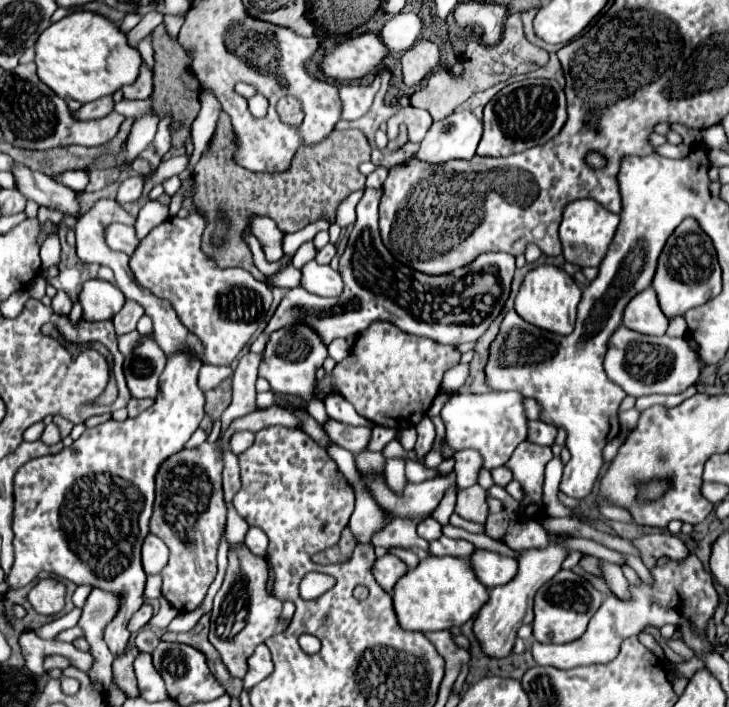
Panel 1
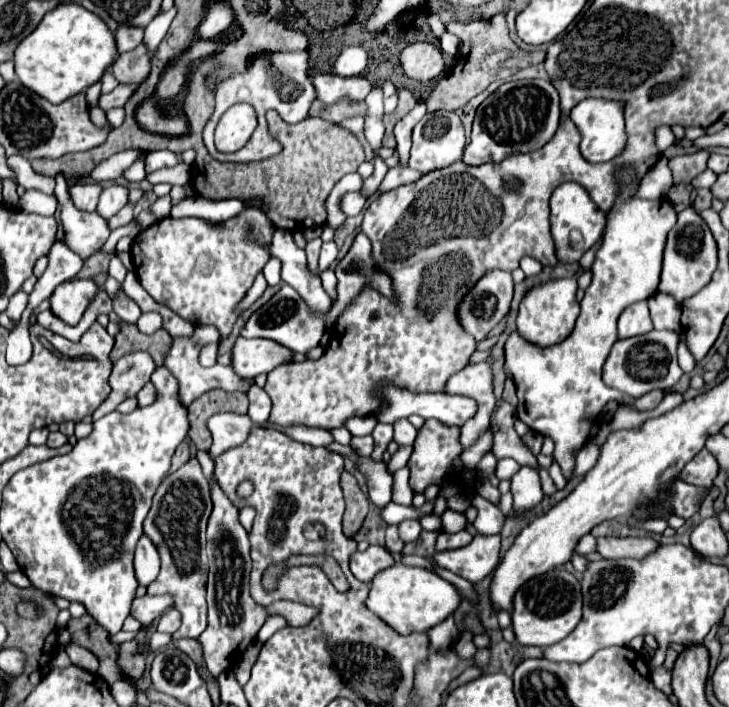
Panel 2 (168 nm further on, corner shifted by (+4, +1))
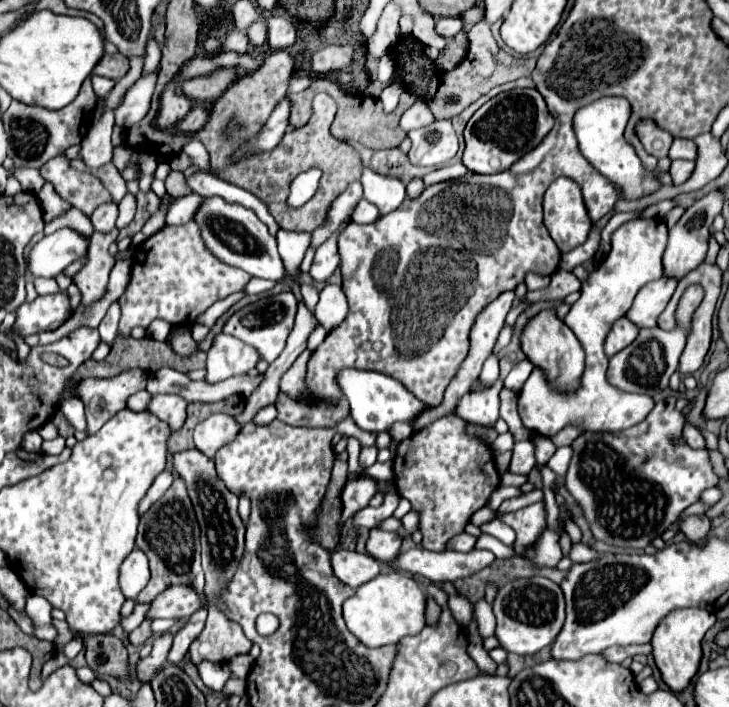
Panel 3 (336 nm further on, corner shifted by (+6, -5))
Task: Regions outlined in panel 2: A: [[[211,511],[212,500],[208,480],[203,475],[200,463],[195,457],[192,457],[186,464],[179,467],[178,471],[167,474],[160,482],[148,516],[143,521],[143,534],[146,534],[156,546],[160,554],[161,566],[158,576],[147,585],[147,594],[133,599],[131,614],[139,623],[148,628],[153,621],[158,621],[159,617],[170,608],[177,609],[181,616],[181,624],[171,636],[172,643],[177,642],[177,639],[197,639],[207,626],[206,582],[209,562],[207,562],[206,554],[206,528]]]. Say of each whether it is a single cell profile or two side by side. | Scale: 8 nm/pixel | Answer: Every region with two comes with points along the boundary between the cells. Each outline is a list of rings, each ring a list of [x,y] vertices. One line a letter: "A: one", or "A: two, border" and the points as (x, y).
A: two, border (147, 594), (168, 593), (172, 598), (173, 607)

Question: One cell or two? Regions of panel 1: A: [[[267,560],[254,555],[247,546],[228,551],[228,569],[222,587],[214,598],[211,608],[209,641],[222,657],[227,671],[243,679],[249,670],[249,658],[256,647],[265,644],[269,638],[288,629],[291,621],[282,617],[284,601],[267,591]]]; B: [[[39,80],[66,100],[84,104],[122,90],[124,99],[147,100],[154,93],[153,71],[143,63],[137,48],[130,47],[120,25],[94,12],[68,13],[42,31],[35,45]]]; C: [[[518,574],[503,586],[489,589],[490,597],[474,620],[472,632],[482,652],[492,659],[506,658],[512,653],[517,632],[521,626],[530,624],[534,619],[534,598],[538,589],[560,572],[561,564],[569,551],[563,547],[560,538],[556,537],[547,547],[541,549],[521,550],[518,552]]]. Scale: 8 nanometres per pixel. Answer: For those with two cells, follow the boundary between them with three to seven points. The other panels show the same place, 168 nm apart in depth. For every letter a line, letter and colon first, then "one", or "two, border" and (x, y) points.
A: one
B: two, border (143, 63), (139, 67), (137, 78), (131, 84), (121, 89)
C: one

